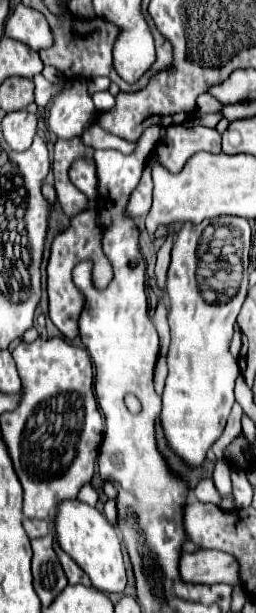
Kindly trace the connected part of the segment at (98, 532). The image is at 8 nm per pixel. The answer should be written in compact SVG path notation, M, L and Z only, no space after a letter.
M63 500L59 502L57 512L53 516L53 528L55 528L55 540L59 548L79 564L79 568L91 578L97 590L103 590L109 594L123 592L127 584L127 576L123 566L121 540L115 528L107 522L107 518L97 508L83 504L79 500Z

